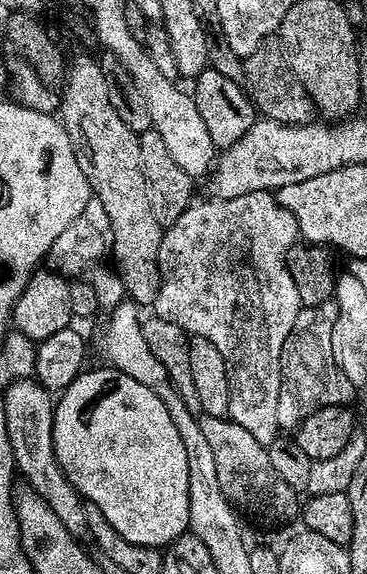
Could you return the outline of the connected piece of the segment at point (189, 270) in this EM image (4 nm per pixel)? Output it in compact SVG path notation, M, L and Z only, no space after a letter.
M255 191L233 199L215 197L209 199L209 203L193 202L192 206L186 209L186 213L182 213L182 217L178 217L178 221L174 221L172 226L165 230L158 249L160 288L154 304L154 315L158 319L174 321L174 325L187 331L189 336L206 337L206 341L210 341L210 345L216 346L218 353L222 353L222 361L226 361L226 377L230 385L230 405L227 418L231 419L233 423L242 425L242 429L246 429L246 433L250 433L250 437L254 437L254 441L267 445L274 442L282 431L277 416L282 345L285 344L286 337L290 336L290 329L293 328L294 319L298 316L301 308L298 288L294 285L294 278L287 269L287 251L298 243L300 230L296 219L276 200L275 194L271 191Z

